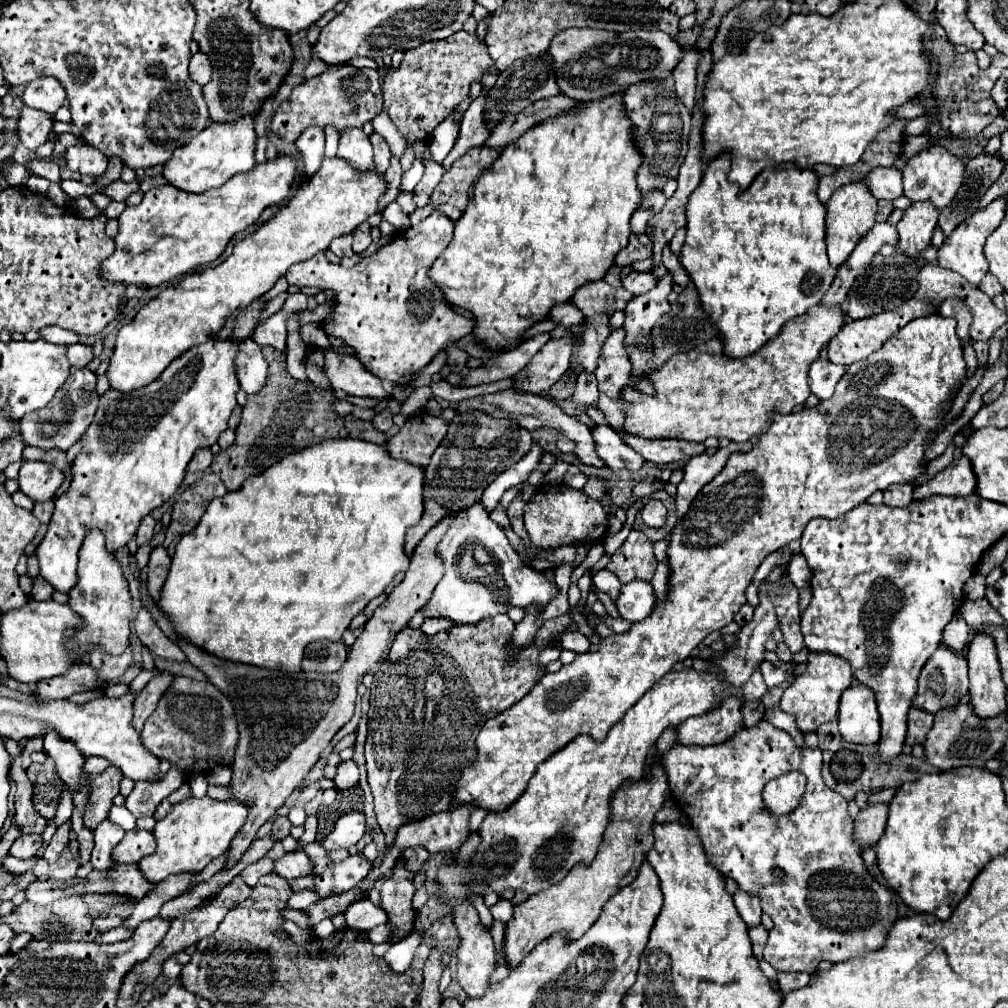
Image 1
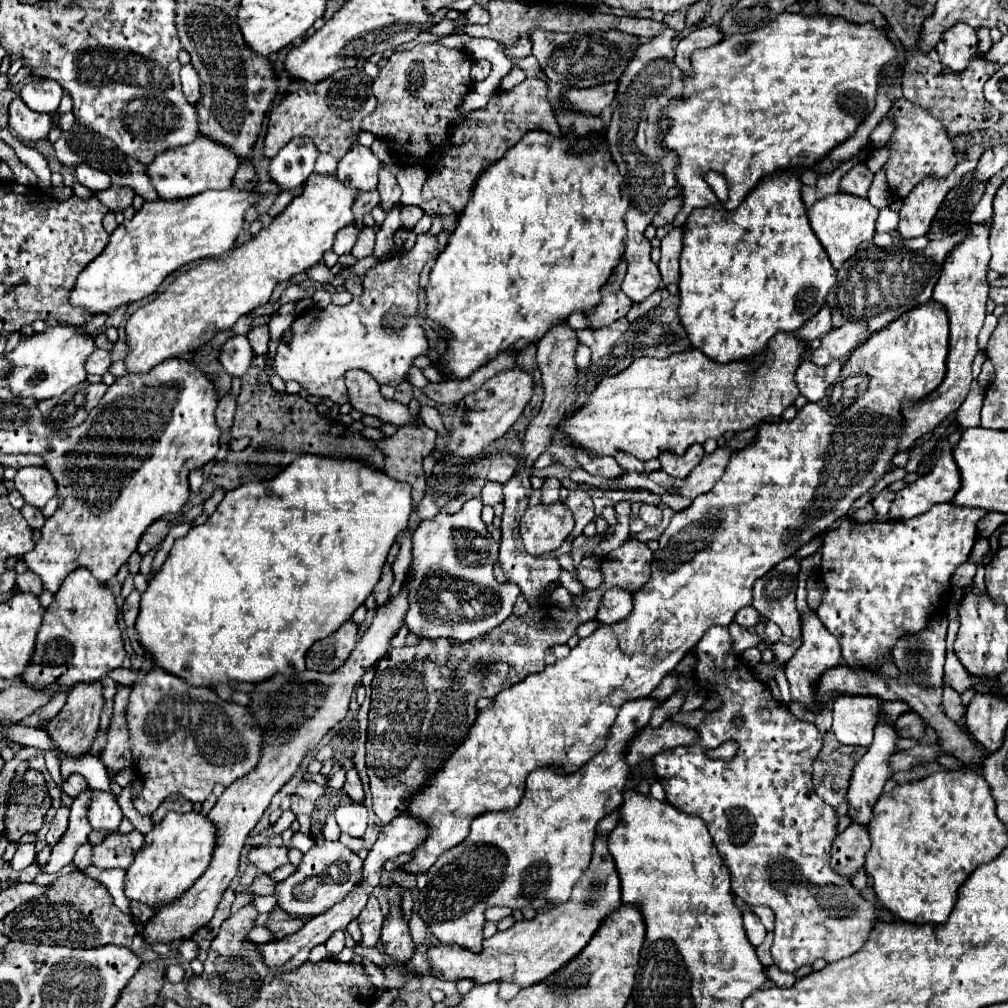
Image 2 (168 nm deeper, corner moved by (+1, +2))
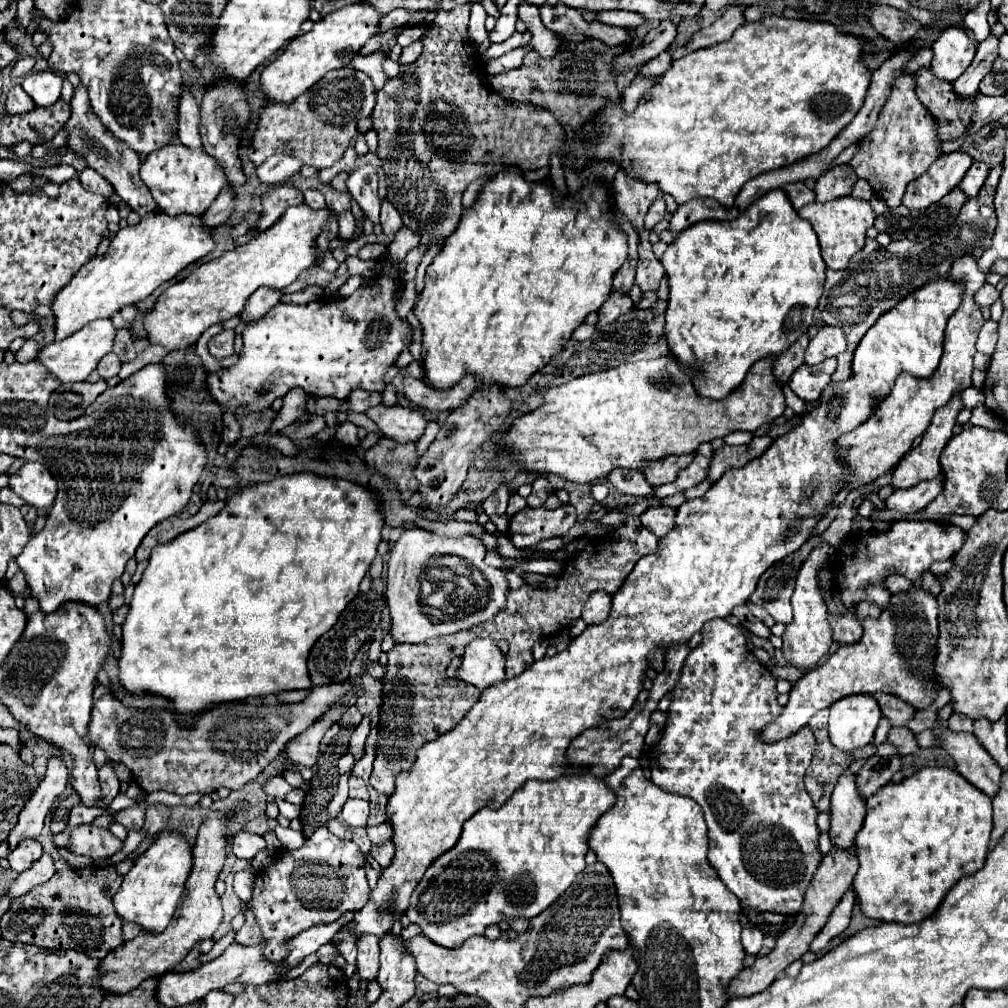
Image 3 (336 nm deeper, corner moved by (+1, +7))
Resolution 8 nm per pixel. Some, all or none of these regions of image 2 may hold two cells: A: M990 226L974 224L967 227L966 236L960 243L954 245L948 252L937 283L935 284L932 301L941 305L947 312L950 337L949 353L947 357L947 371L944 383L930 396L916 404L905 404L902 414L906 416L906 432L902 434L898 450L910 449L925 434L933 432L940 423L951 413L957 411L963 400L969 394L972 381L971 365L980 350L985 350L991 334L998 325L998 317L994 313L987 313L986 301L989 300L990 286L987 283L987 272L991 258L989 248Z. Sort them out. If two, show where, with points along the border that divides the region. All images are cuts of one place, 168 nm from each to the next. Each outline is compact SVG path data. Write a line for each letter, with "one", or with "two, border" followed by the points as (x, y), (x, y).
A: two, border (986, 314), (983, 317), (982, 325), (977, 335), (977, 345), (980, 349)

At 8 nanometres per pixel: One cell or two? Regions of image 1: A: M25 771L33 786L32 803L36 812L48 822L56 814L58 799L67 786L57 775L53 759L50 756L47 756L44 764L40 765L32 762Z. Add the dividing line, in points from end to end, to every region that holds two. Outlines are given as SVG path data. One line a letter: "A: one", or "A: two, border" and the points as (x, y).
A: one

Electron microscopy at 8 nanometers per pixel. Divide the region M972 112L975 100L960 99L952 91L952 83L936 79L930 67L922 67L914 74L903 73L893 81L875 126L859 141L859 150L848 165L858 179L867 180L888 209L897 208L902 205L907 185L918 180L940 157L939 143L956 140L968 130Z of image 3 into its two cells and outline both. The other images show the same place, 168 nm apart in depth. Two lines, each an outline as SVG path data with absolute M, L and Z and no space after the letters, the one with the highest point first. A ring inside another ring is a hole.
M925 66L914 73L915 93L927 108L931 119L938 125L940 141L956 140L968 130L972 112L975 112L974 99L960 99L952 91L952 83L936 79L930 67Z
M903 73L893 81L875 126L859 141L859 150L848 163L858 179L867 180L875 195L884 200L888 209L902 205L907 185L918 180L941 155L938 125L917 98L915 89L914 74Z

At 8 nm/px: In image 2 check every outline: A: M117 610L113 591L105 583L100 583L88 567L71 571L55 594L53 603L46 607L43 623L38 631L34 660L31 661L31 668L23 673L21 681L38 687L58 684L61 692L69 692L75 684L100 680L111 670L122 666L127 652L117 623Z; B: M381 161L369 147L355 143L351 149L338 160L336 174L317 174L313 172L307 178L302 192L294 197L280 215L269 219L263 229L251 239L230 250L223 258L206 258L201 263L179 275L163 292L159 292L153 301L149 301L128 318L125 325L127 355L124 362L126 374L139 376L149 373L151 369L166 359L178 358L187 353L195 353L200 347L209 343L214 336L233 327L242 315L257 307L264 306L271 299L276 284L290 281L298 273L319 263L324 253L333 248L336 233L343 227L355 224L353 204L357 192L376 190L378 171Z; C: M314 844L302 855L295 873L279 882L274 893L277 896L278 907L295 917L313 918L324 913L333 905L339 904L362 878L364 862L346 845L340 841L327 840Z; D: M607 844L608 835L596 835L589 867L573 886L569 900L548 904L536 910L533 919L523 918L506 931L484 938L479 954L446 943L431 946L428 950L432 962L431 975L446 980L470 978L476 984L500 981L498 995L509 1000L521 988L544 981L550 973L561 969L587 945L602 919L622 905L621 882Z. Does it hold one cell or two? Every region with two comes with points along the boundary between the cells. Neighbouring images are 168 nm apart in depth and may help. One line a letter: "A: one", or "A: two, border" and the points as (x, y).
A: one
B: two, border (336, 174), (344, 184), (355, 187), (358, 190)
C: one
D: one

